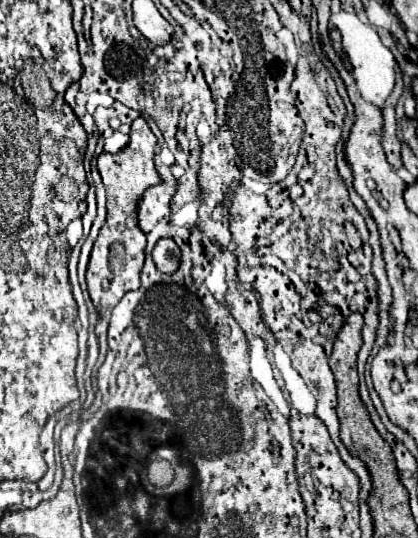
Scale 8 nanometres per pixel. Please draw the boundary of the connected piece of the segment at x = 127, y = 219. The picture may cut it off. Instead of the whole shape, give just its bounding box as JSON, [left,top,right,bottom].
[87,117,161,365]

